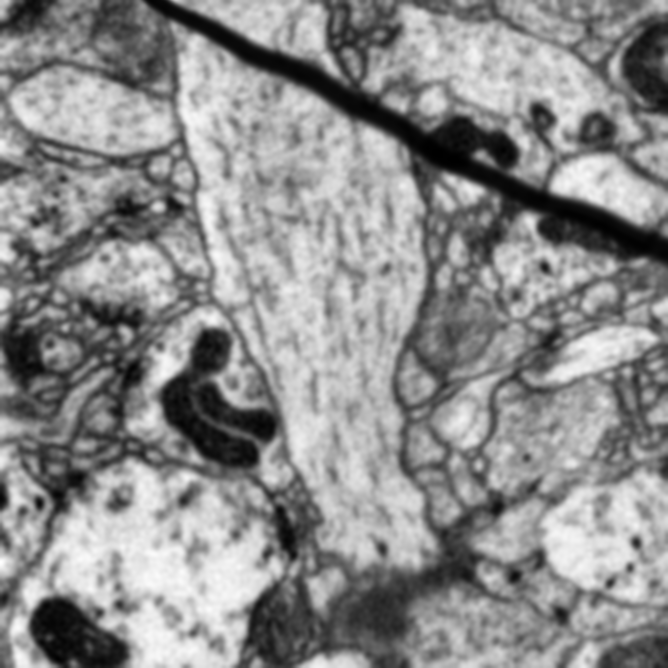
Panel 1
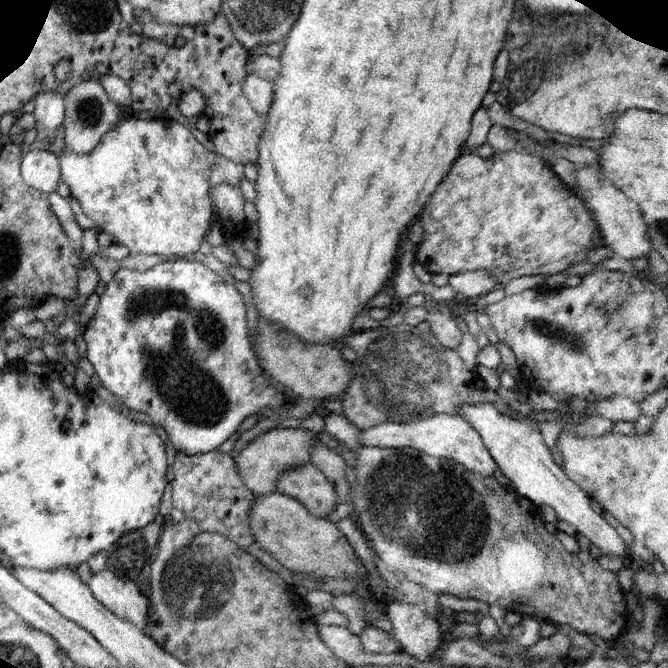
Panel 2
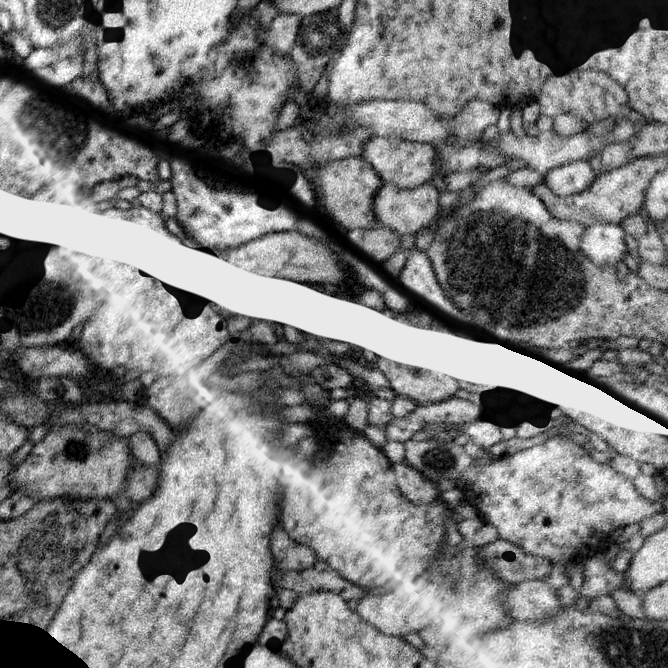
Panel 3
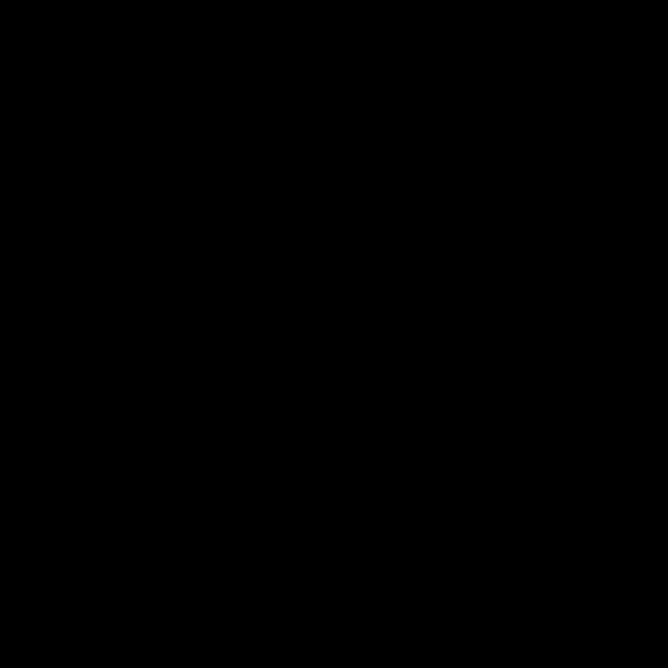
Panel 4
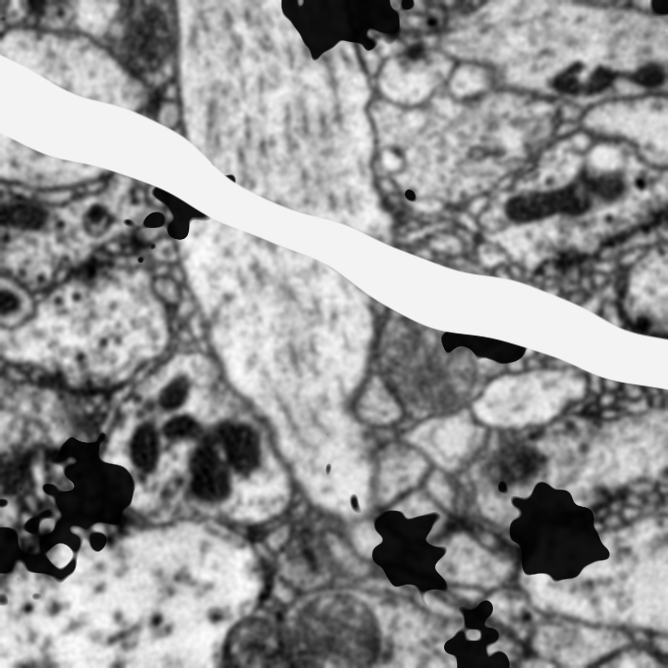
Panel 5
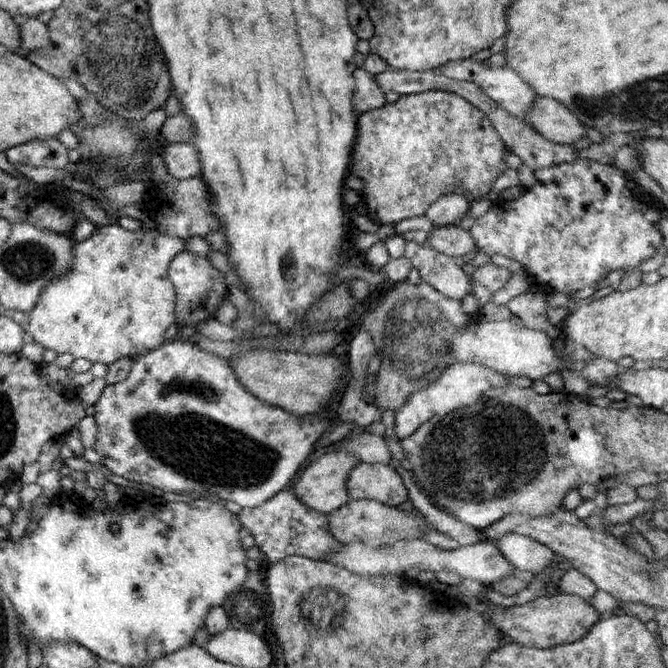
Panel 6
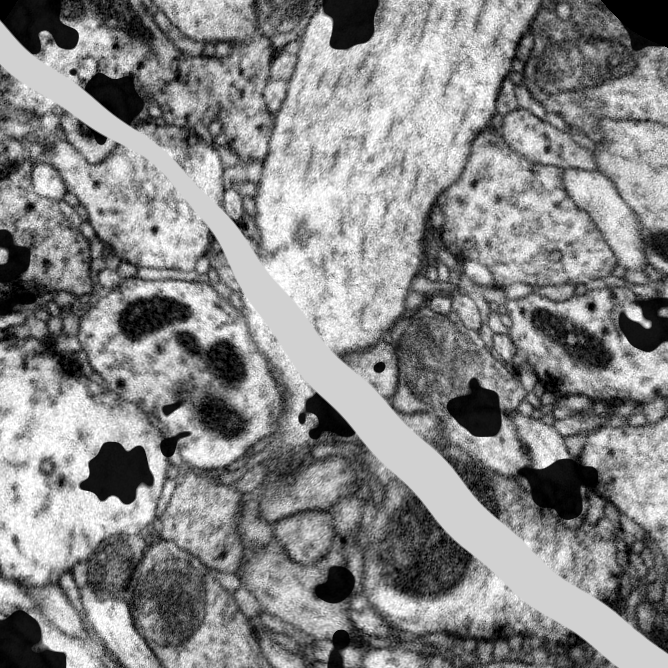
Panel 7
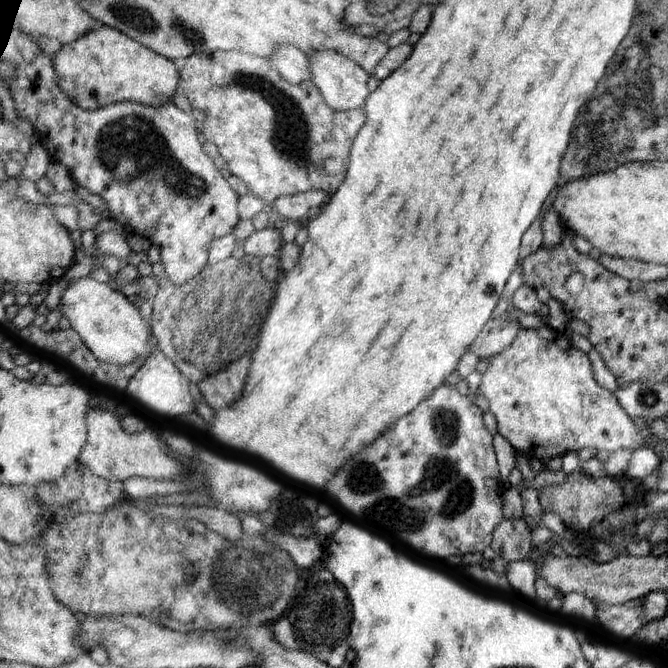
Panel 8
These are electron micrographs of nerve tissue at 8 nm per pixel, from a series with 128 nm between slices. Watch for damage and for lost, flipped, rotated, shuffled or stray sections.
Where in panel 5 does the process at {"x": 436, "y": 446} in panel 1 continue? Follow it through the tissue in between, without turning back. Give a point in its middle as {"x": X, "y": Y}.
{"x": 400, "y": 468}

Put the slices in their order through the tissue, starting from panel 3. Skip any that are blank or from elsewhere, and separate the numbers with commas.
3, 6, 2, 7, 5, 8, 1

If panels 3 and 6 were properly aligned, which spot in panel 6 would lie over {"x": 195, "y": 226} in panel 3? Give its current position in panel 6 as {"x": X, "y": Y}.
{"x": 150, "y": 363}

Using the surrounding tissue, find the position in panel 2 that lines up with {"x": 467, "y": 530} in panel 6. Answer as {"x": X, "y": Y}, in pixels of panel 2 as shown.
{"x": 367, "y": 571}

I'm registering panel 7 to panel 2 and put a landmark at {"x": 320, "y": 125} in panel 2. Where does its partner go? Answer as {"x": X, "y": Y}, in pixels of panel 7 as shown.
{"x": 337, "y": 106}

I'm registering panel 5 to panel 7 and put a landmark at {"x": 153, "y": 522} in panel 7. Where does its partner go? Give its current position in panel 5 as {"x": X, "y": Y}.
{"x": 266, "y": 588}

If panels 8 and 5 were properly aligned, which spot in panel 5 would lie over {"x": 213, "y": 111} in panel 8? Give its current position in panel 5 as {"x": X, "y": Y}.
{"x": 522, "y": 144}

